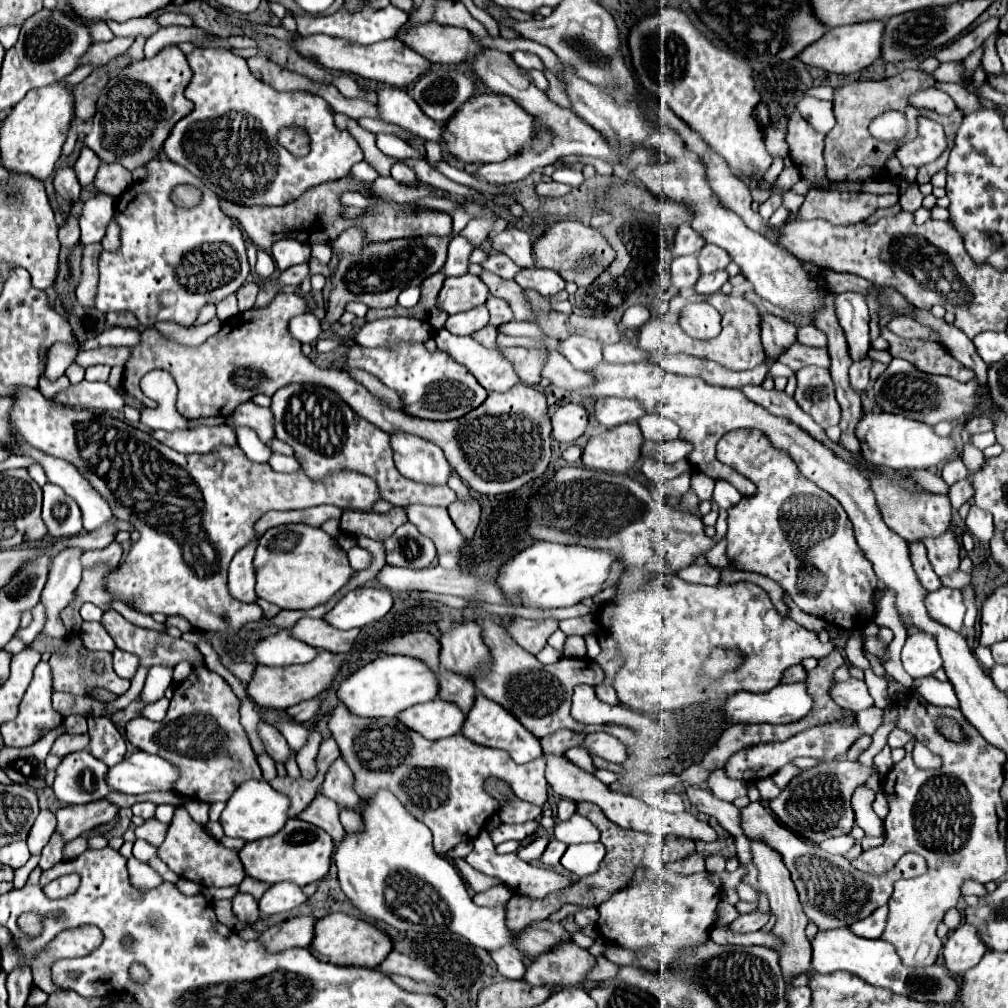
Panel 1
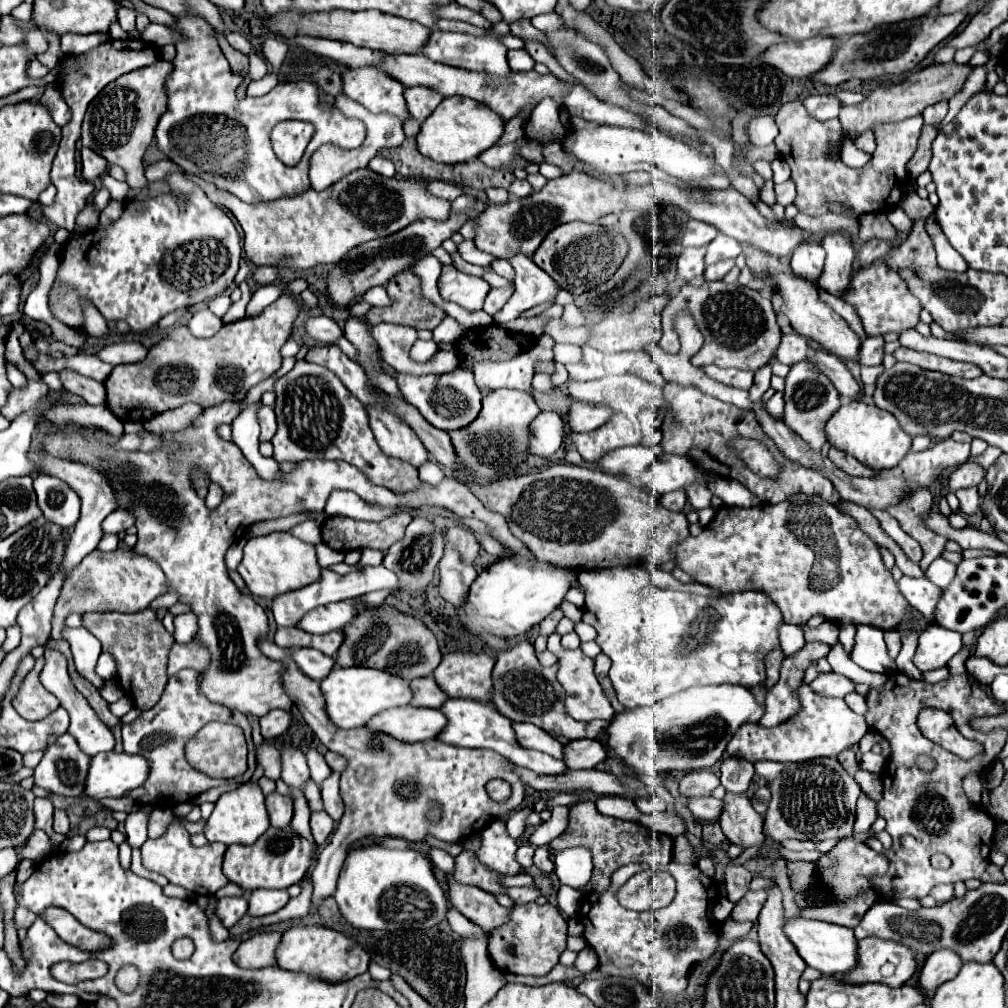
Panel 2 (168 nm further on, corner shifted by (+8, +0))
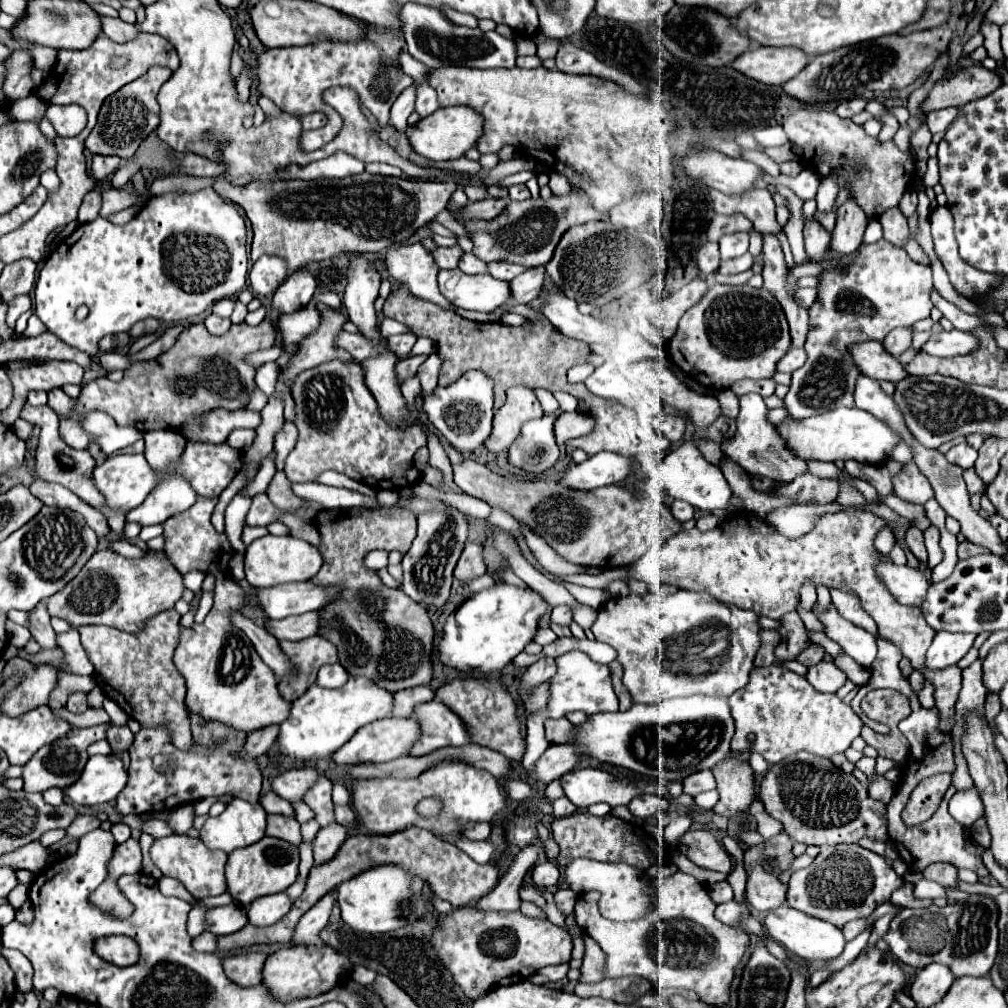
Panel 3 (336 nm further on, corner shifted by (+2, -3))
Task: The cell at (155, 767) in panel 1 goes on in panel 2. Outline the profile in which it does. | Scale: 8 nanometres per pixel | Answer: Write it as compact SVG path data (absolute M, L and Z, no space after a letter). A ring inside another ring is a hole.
M102 752L90 762L86 778L86 796L96 800L102 798L122 798L128 790L142 786L148 778L146 758L134 754Z

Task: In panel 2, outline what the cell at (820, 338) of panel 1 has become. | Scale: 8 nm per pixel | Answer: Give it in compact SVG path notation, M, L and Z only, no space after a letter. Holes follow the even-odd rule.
M784 334L782 336L782 342L776 350L776 358L782 362L782 364L796 364L800 360L804 360L808 356L808 342L804 336L800 334Z

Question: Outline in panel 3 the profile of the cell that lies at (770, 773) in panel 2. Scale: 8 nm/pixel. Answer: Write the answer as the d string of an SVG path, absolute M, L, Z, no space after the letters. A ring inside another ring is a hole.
M752 753L752 755L750 755L750 767L752 767L758 775L764 775L764 773L768 771L770 763L768 763L760 753Z

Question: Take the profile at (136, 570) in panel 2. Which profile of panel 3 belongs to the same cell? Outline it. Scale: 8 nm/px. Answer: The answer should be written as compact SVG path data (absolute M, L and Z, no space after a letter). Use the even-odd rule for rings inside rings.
M110 549L96 551L84 569L58 593L46 599L48 613L68 621L72 627L108 625L126 633L140 633L148 619L172 609L182 597L182 575L158 553L142 559L126 559Z

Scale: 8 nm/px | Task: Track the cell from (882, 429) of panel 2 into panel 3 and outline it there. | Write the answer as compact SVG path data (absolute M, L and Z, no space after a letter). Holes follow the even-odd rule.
M834 409L822 415L806 417L804 421L794 421L794 417L786 417L780 425L776 425L780 439L784 445L800 459L804 461L848 461L856 459L860 463L882 463L888 459L892 447L900 441L898 435L882 421L872 417L870 413L864 413L862 409Z

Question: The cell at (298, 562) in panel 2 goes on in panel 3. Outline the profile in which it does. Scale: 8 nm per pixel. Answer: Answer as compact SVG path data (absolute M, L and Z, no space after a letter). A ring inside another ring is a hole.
M264 535L252 541L246 547L246 555L244 555L244 573L252 587L274 587L280 583L310 581L310 577L314 577L320 571L320 567L322 567L320 551L314 545L302 539L294 539L290 535L282 535L282 537Z

